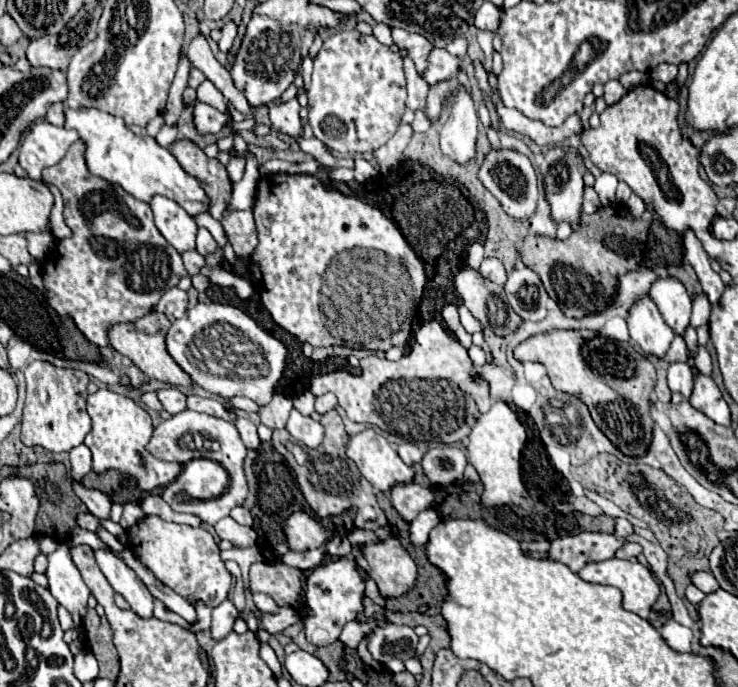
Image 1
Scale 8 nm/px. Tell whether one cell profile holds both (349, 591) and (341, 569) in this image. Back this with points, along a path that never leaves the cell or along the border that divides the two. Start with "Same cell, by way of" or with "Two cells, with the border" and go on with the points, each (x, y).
Same cell, by way of (346, 580)

